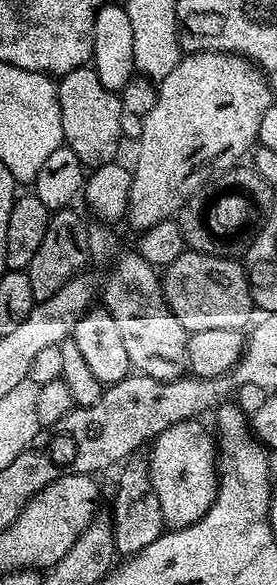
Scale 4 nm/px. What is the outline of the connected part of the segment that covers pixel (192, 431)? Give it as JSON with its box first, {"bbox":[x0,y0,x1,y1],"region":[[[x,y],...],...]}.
{"bbox":[146,419,218,529],"region":[[[197,419],[166,427],[166,431],[151,442],[152,454],[146,457],[154,495],[158,495],[158,503],[162,506],[165,526],[172,529],[194,524],[216,502],[218,445],[209,426],[207,429],[204,423]]]}

